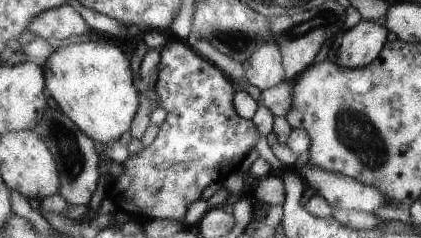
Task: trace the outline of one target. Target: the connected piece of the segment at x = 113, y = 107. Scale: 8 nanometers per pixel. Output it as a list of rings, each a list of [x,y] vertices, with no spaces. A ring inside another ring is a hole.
[[[92,40],[72,43],[68,47],[57,48],[47,61],[41,62],[50,93],[87,135],[103,144],[130,136],[142,106],[142,85],[135,85],[131,58],[121,44]]]

